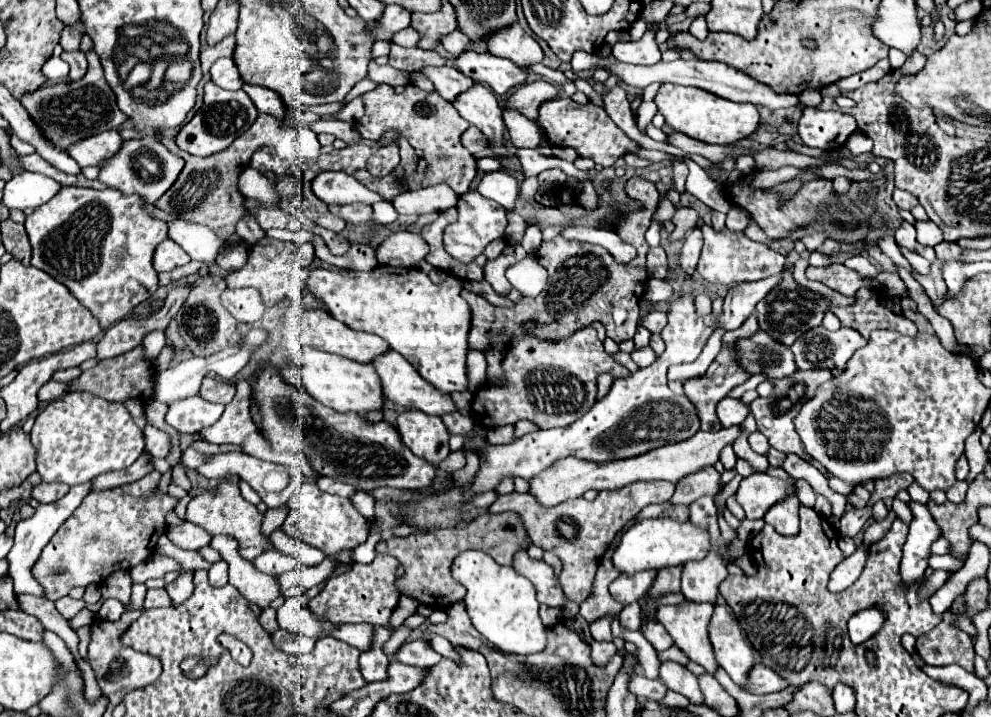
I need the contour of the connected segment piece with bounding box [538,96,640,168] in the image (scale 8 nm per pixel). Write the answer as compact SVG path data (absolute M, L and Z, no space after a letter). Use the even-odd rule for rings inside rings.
M554 98L554 100L548 100L540 106L540 116L538 116L538 122L544 130L544 136L548 138L548 142L552 146L558 146L558 148L574 148L578 152L578 156L582 158L590 158L594 160L598 166L602 168L608 168L608 166L614 166L614 162L624 156L626 152L638 152L638 144L634 140L630 140L612 120L610 116L594 106L594 104L586 104L586 106L580 106L576 102L572 102L570 98Z

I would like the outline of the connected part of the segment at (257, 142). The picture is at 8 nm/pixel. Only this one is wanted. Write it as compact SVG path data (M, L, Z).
M260 114L256 118L256 122L240 136L236 138L226 150L206 156L206 158L198 158L192 156L184 150L180 150L174 142L174 138L166 136L166 134L158 134L158 142L162 142L172 154L184 158L186 166L182 170L182 174L178 176L178 180L174 182L174 186L156 202L156 206L160 210L166 210L178 218L184 218L188 222L196 222L196 224L204 224L208 228L212 228L216 232L218 238L222 240L230 240L236 228L236 222L246 214L244 210L244 196L238 190L238 176L240 172L248 166L252 154L266 146L272 144L270 140L276 140L276 136L280 134L282 124L270 116L270 114Z

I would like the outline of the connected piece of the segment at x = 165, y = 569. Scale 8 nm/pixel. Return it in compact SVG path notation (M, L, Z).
M156 552L146 562L132 568L130 576L134 582L146 582L150 578L164 578L164 574L168 574L172 570L182 570L180 562L176 562L174 558L168 558L168 556L160 556Z

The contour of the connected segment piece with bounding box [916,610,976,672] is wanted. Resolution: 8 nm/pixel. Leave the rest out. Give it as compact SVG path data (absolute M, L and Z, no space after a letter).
M952 612L944 614L944 620L924 636L916 638L916 650L920 658L930 666L958 664L968 672L974 672L974 644L972 638L952 624Z

